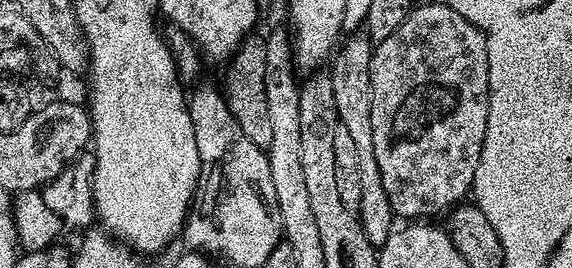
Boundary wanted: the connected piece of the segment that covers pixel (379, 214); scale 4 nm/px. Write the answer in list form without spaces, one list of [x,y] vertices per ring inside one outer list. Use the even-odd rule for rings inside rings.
[[[351,34],[346,39],[338,45],[330,61],[329,75],[333,82],[333,98],[337,101],[339,124],[349,130],[354,149],[357,150],[358,177],[361,180],[361,200],[357,209],[359,225],[365,230],[365,238],[369,238],[369,242],[378,250],[391,236],[397,217],[389,206],[389,194],[385,194],[385,186],[381,186],[381,170],[377,170],[377,158],[373,154],[373,90],[369,82],[373,41],[366,34]]]

